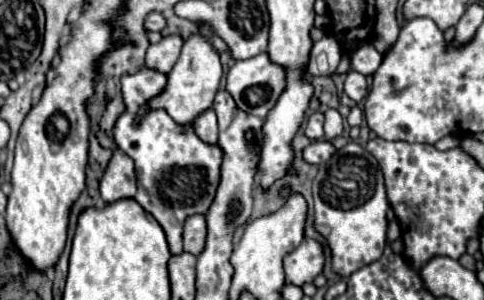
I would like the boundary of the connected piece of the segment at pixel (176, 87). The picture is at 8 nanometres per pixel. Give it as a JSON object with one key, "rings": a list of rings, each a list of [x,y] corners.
{"rings":[[[192,36],[188,42],[184,42],[182,52],[178,62],[174,64],[172,72],[166,76],[168,82],[160,94],[150,98],[144,106],[138,110],[138,120],[148,112],[148,110],[166,110],[170,118],[176,118],[176,124],[180,126],[192,126],[194,120],[204,114],[208,108],[212,108],[214,94],[218,90],[220,78],[222,78],[222,64],[212,48],[210,40],[206,36]]]}

